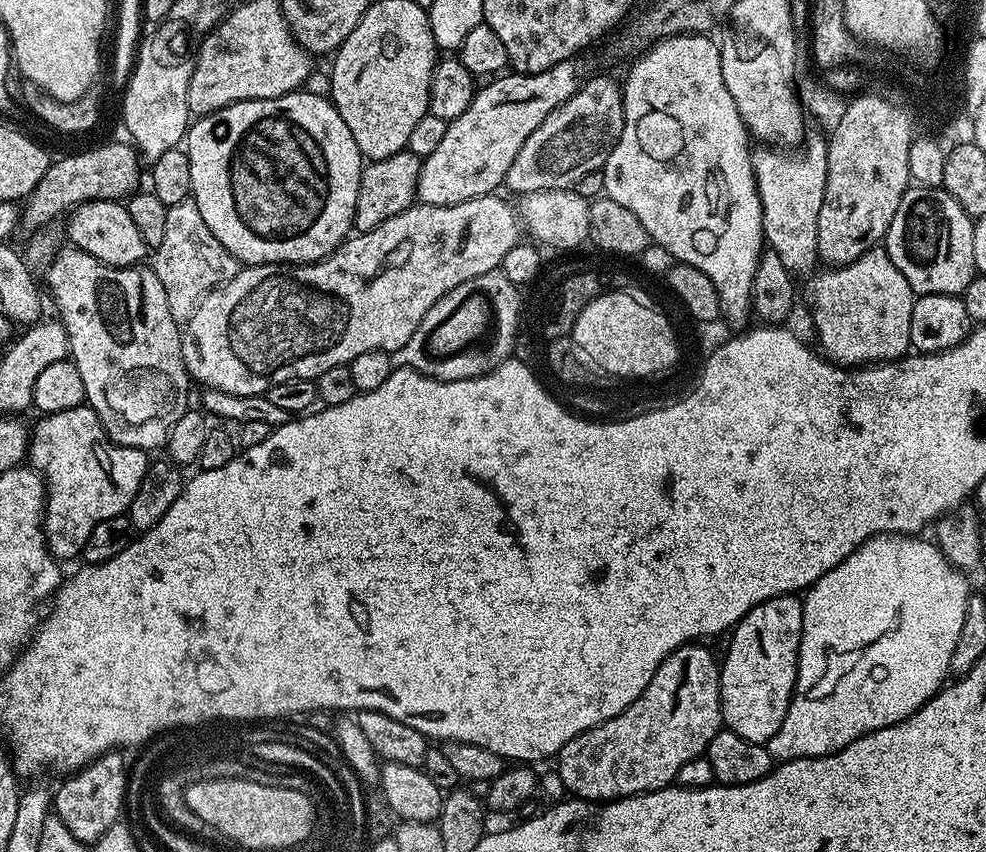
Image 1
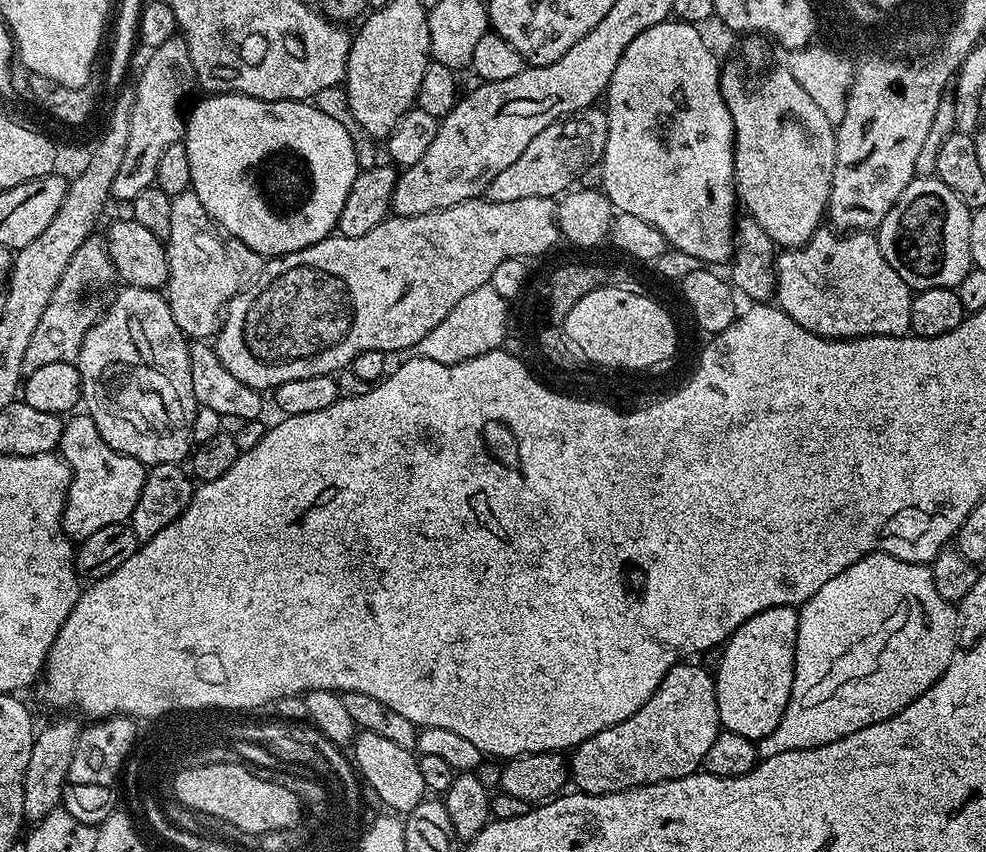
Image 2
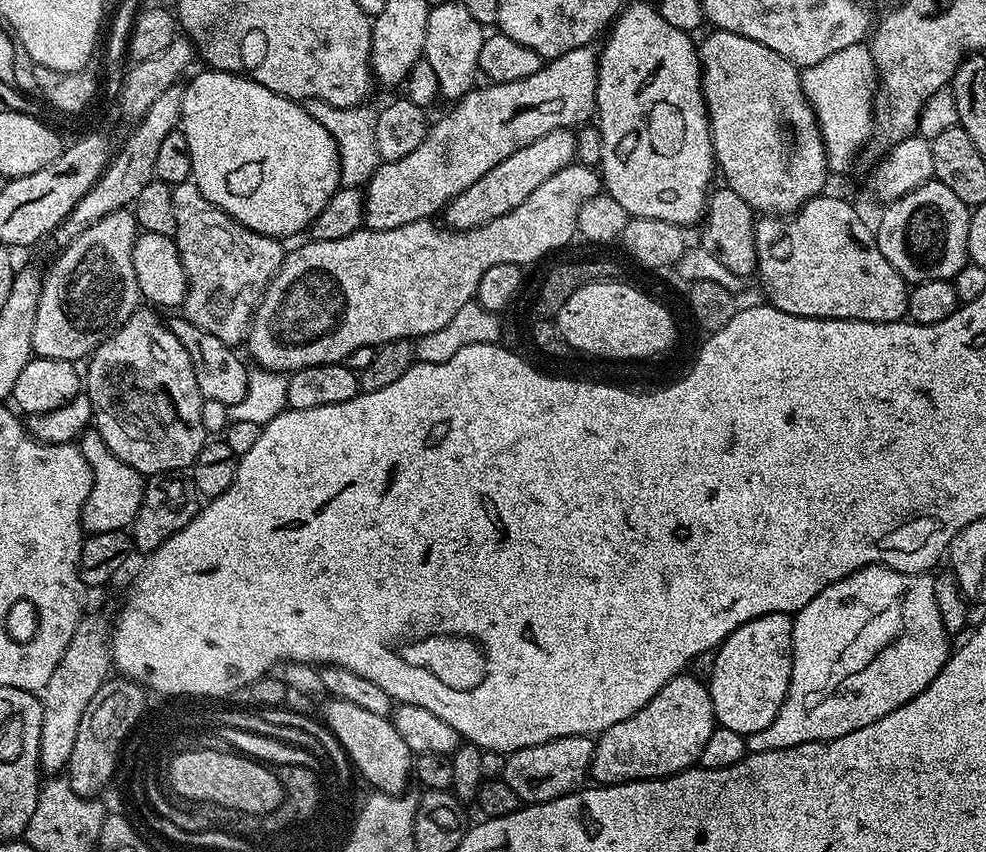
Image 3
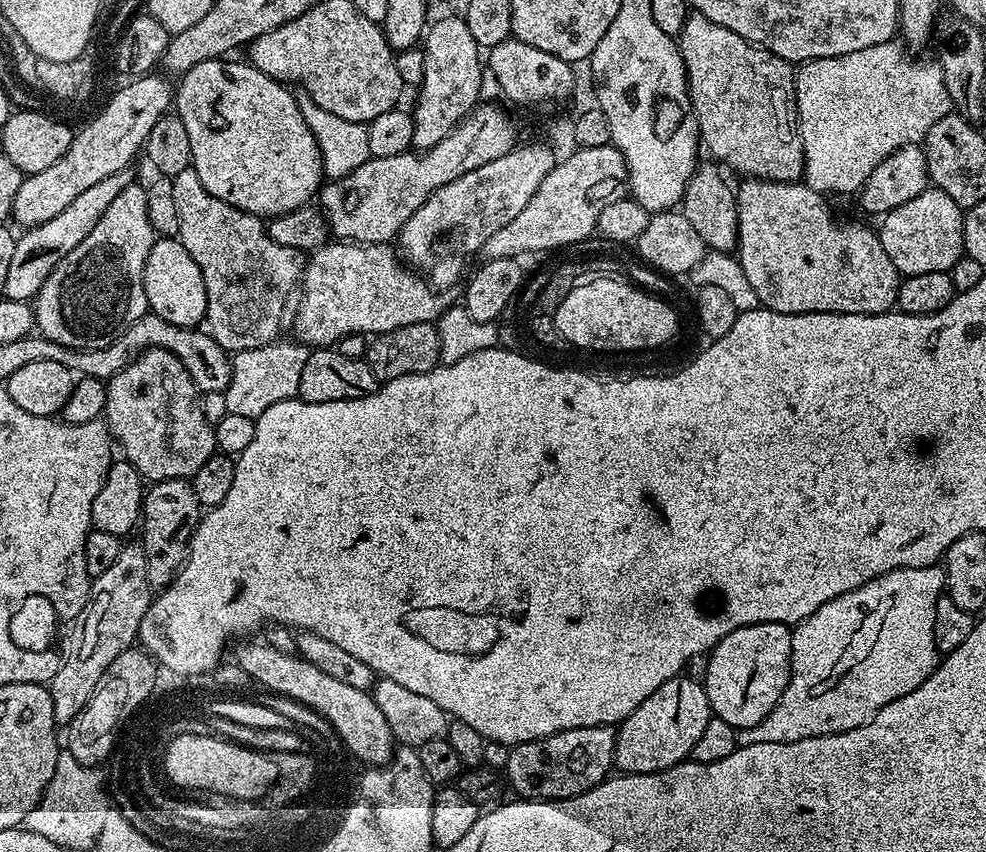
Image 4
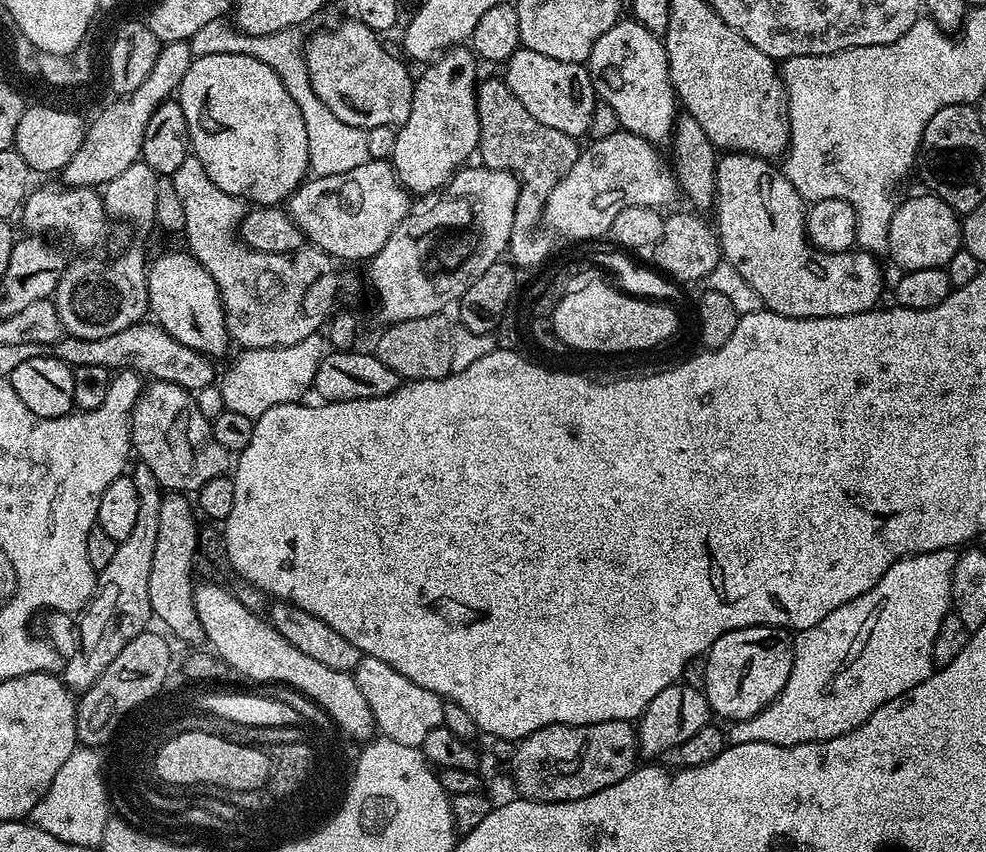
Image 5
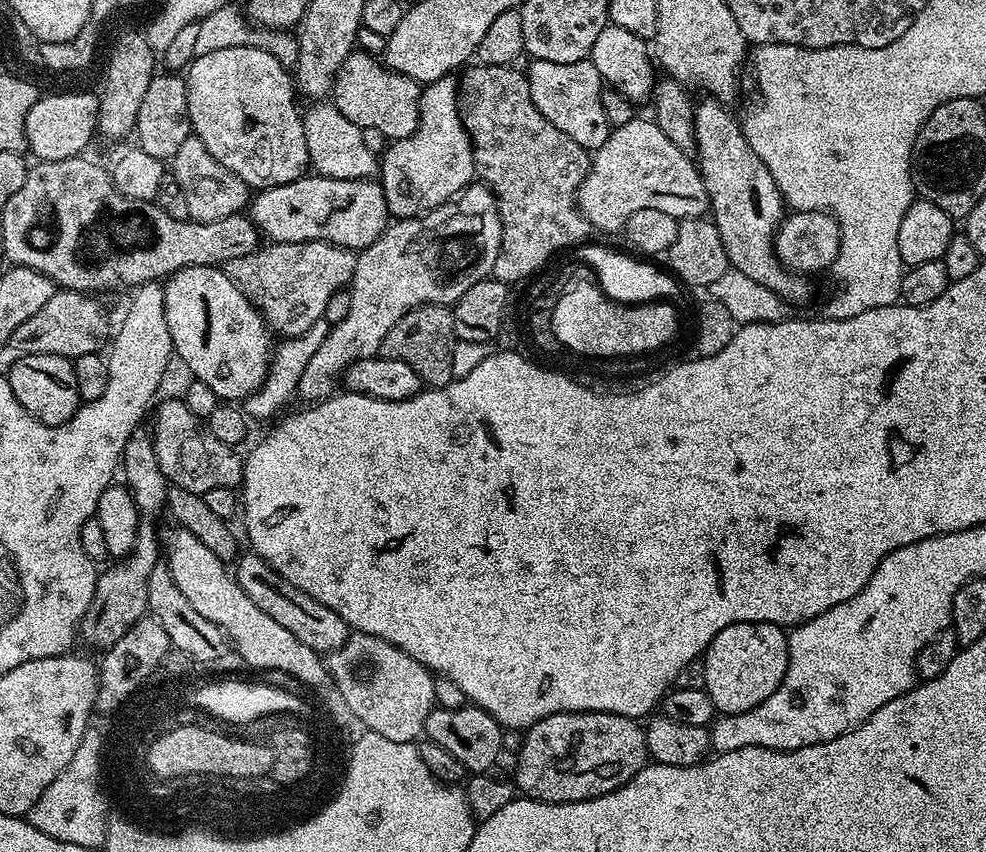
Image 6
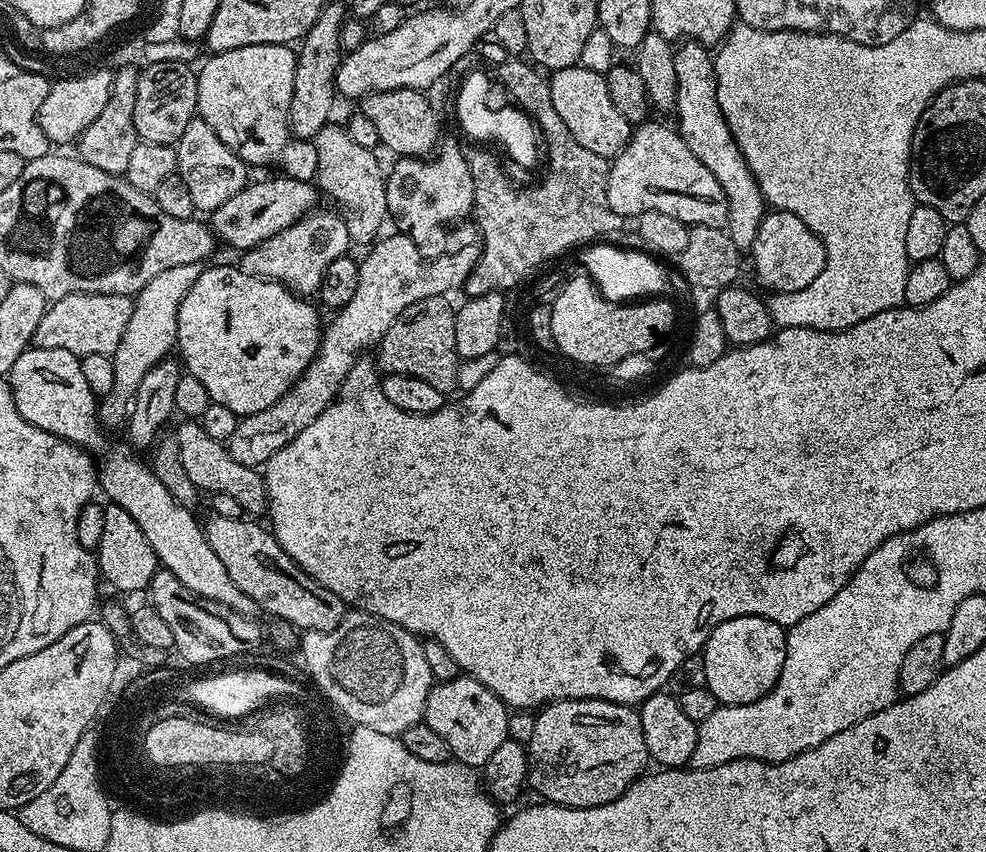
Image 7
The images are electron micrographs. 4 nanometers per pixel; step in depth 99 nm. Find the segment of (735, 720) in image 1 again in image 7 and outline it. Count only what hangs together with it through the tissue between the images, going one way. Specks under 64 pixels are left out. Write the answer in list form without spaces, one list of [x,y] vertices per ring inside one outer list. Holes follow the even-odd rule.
[[[739,616],[722,622],[712,631],[702,649],[706,666],[706,687],[715,694],[720,704],[749,704],[755,700],[761,700],[779,682],[787,653],[786,629],[772,620],[761,616]]]

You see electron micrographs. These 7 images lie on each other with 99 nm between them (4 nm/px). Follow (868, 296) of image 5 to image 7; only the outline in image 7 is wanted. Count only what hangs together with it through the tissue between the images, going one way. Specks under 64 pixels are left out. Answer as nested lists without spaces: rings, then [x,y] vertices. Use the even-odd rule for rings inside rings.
[[[684,40],[674,51],[674,78],[678,80],[674,119],[677,120],[675,123],[678,125],[679,134],[686,142],[686,146],[690,146],[694,158],[698,158],[698,162],[702,162],[702,166],[706,166],[706,170],[710,170],[710,174],[718,178],[718,186],[722,186],[726,194],[728,237],[736,248],[751,249],[755,235],[758,234],[759,224],[766,215],[766,201],[718,106],[713,53],[696,40]]]

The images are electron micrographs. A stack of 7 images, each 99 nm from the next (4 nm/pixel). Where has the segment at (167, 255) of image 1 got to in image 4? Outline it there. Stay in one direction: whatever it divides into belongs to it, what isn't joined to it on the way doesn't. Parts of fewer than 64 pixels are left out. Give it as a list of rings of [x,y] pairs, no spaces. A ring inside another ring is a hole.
[[[194,169],[172,177],[174,203],[178,209],[178,239],[198,262],[206,282],[206,331],[225,352],[266,347],[277,339],[288,295],[297,291],[304,274],[305,253],[290,246],[278,246],[268,236],[265,221],[238,210],[222,198],[214,198]]]

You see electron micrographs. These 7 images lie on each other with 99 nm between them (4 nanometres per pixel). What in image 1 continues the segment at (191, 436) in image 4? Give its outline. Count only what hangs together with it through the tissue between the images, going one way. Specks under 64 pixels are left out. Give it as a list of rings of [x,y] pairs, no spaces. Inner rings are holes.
[[[64,246],[47,265],[48,288],[56,303],[58,318],[68,335],[68,351],[82,378],[84,399],[93,408],[104,427],[104,433],[116,444],[131,448],[163,449],[168,443],[174,422],[189,411],[188,384],[190,377],[184,359],[180,338],[182,328],[170,314],[166,290],[158,282],[158,274],[151,266],[115,268],[86,254],[81,248]]]

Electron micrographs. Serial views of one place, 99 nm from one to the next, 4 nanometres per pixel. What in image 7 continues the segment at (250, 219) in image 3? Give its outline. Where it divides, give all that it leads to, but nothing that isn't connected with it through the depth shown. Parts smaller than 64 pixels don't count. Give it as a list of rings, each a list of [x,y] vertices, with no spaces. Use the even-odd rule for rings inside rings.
[[[263,44],[262,46],[242,46],[238,50],[226,50],[218,52],[207,57],[209,60],[205,62],[196,72],[196,81],[198,82],[198,102],[196,103],[196,111],[199,119],[204,120],[210,126],[210,130],[214,130],[214,134],[218,134],[218,138],[222,138],[222,142],[226,146],[230,146],[230,150],[234,150],[234,154],[238,154],[238,158],[242,158],[245,164],[256,168],[268,168],[271,164],[277,164],[279,171],[283,175],[288,176],[291,180],[307,180],[315,181],[316,172],[320,169],[318,162],[318,150],[315,143],[307,140],[297,140],[292,135],[292,130],[288,126],[288,115],[290,114],[290,98],[294,94],[294,70],[296,69],[296,52],[286,44]]]

